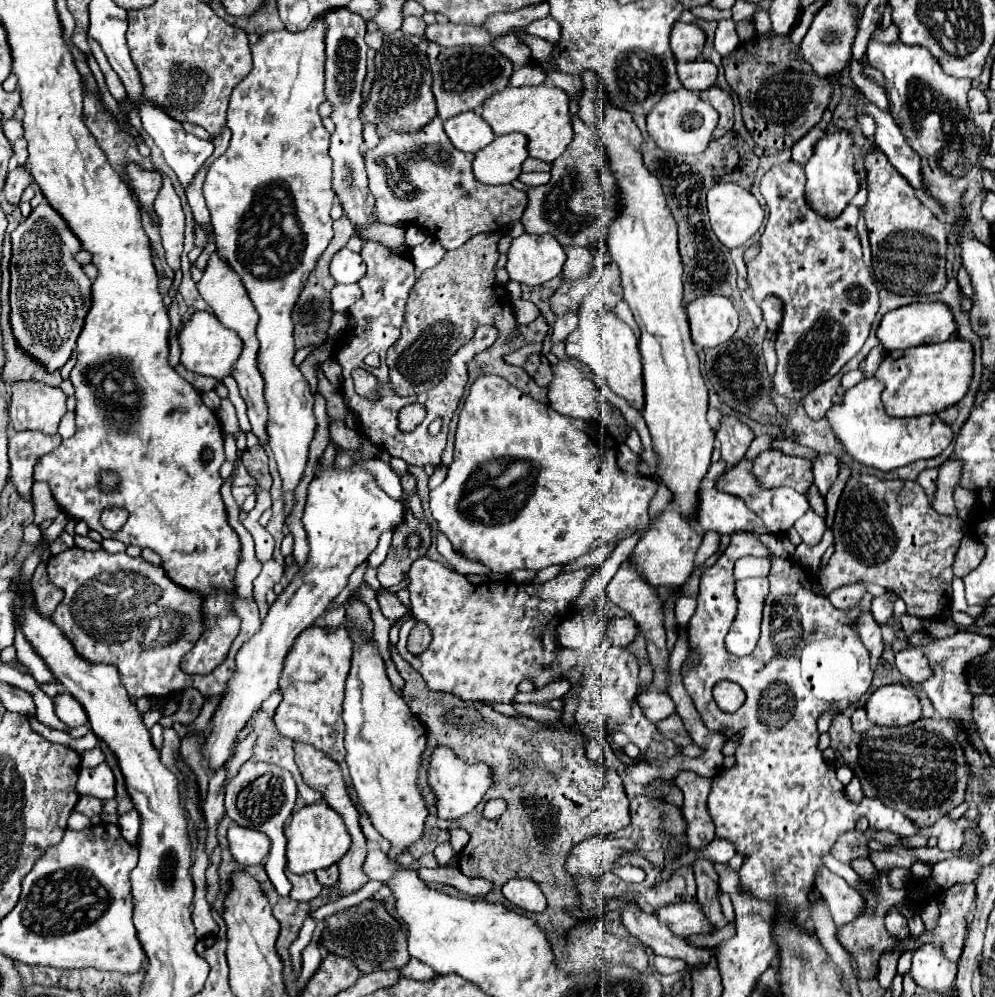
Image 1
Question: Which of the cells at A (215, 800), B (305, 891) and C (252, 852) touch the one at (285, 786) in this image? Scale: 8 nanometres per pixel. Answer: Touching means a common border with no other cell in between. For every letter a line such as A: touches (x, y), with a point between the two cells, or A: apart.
A: touches (224, 796)
B: touches (289, 881)
C: touches (260, 831)

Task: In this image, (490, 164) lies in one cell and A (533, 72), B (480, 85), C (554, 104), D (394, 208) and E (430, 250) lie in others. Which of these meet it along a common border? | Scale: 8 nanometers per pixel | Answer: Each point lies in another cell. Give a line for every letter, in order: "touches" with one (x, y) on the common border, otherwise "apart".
A: apart
B: apart
C: touches (523, 134)
D: touches (484, 182)
E: apart

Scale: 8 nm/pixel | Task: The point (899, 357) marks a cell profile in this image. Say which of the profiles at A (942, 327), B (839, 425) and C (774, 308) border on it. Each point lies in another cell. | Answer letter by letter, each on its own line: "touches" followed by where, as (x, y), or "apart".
A: touches (922, 344)
B: touches (896, 416)
C: apart

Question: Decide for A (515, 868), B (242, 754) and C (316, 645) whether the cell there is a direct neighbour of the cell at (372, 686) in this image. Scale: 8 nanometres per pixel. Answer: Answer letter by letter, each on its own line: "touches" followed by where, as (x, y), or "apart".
A: touches (413, 712)
B: apart
C: touches (344, 694)

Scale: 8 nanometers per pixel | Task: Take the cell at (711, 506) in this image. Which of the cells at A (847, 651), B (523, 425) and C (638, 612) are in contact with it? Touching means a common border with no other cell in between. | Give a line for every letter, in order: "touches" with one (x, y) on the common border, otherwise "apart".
A: touches (741, 530)
B: touches (695, 527)
C: apart

